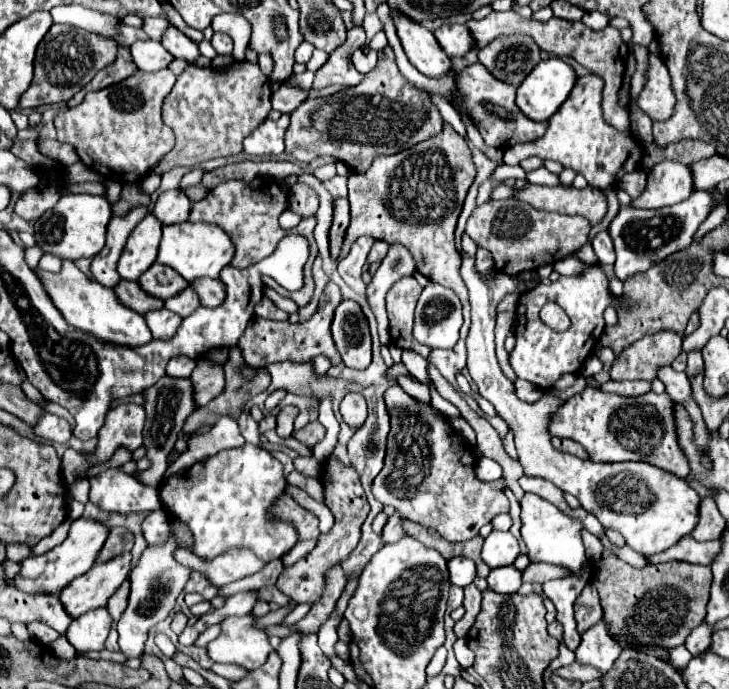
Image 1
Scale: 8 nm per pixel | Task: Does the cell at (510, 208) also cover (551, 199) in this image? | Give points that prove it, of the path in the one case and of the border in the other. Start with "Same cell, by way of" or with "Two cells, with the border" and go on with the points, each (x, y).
Two cells, with the border (512, 196), (519, 201), (528, 203), (535, 209), (586, 217), (592, 227)

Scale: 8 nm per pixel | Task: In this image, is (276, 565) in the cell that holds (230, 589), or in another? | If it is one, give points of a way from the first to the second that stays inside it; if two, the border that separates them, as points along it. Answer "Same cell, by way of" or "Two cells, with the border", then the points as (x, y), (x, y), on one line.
Same cell, by way of (238, 586)

